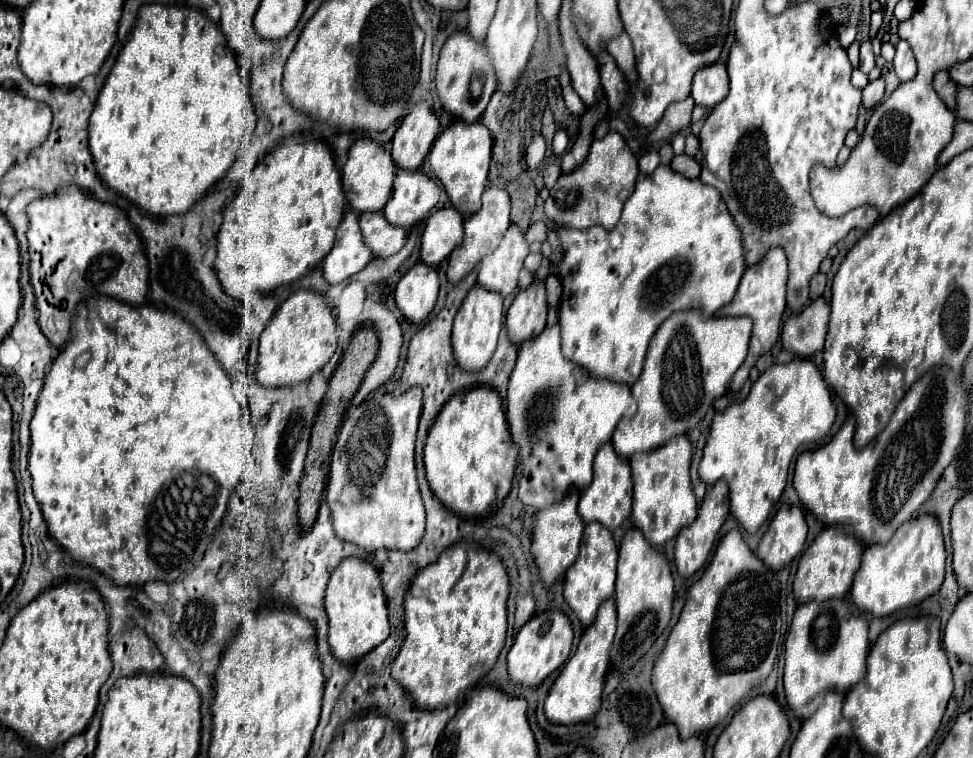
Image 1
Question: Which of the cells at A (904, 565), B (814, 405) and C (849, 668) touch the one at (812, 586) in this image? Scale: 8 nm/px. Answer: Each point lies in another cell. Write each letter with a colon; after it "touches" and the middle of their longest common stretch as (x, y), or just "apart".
A: touches (855, 571)
B: apart
C: touches (822, 600)

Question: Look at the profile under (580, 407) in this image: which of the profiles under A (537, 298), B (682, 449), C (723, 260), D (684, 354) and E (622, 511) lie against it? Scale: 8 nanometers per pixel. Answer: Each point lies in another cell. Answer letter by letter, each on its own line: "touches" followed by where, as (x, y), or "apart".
A: touches (534, 338)
B: apart
C: touches (582, 366)
D: touches (635, 401)
E: touches (592, 465)

